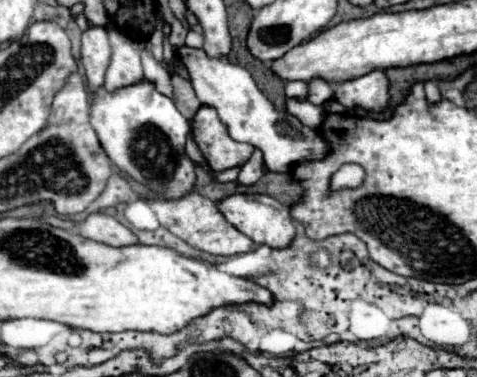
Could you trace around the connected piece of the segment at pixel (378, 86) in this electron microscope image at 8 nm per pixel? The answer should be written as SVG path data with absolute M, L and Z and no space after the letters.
M383 70L369 72L357 80L335 86L335 100L347 108L363 108L369 112L383 112L389 106L389 80Z

